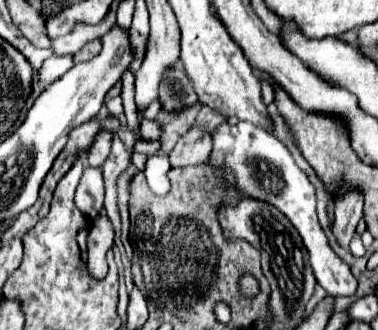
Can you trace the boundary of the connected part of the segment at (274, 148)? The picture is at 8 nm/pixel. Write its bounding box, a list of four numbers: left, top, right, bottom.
[209,122,357,296]

